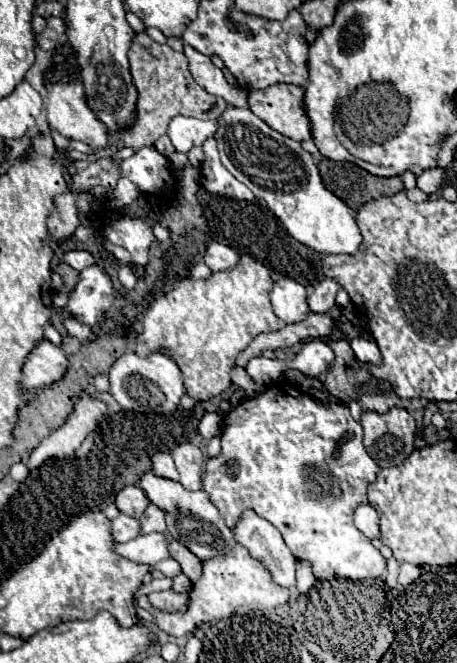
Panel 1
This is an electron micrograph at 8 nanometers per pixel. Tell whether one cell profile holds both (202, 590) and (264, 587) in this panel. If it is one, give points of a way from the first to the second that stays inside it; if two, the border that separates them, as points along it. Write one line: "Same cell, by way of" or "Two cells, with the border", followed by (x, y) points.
Same cell, by way of (257, 593)

